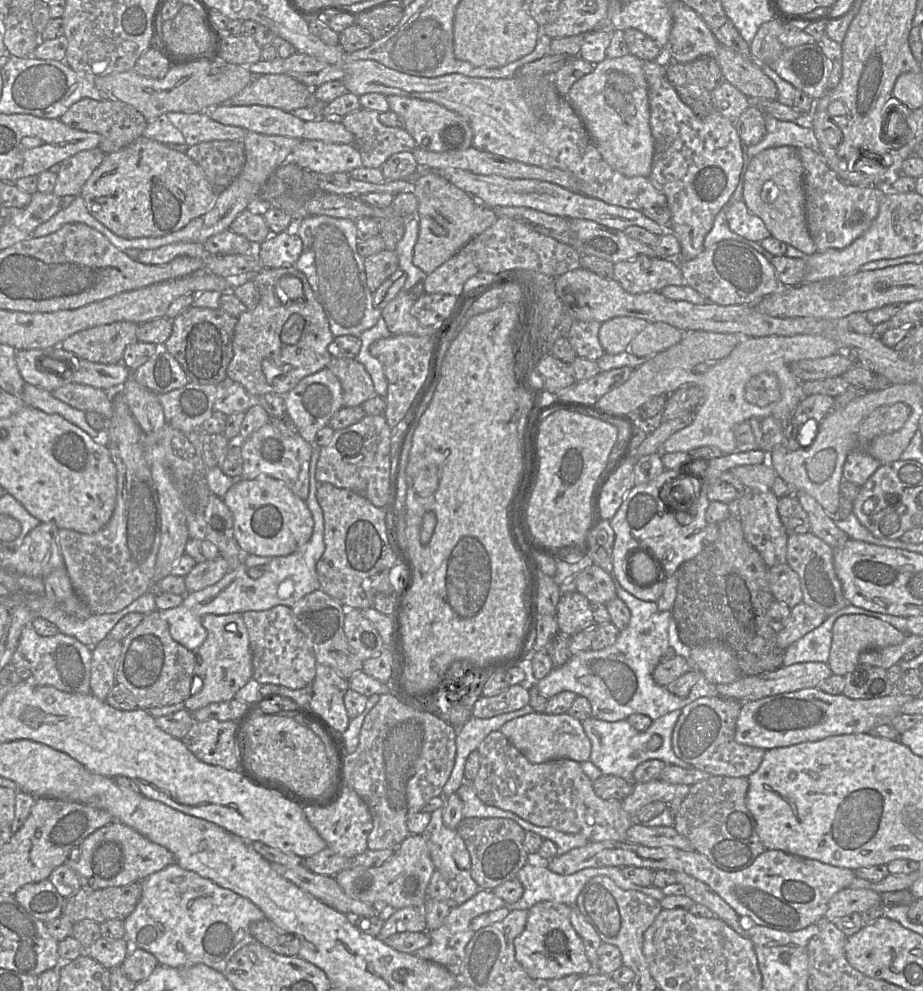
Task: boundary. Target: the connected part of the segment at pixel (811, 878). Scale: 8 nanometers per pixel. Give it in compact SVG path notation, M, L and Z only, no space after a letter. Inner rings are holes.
M617 841L589 842L583 847L574 848L543 863L546 863L547 868L554 873L561 875L573 874L584 868L610 866L684 872L707 884L740 917L749 917L757 925L783 931L797 931L810 924L824 921L824 915L833 895L849 888L856 877L854 870L776 849L761 853L747 868L725 871L697 851L688 852L671 846L647 847Z

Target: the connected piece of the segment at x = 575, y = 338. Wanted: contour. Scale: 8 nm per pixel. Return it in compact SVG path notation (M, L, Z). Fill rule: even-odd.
M575 320L567 334L576 355L597 361L605 352L599 341L601 322Z

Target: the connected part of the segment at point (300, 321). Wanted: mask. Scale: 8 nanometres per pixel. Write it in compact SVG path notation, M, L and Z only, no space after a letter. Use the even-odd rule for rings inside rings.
M296 266L260 268L253 277L260 299L253 309L238 318L233 335L233 358L227 367L227 377L242 385L254 398L266 393L285 395L303 378L326 368L332 360L328 351L335 336L326 314L303 272ZM295 276L303 286L303 300L282 303L276 291L279 278Z

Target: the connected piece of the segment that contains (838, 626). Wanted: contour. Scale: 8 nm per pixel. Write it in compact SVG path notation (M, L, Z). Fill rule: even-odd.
M847 614L839 617L832 629L832 645L828 666L833 674L844 676L859 664L862 652L887 646L897 645L904 641L906 633L901 632L892 624L864 614Z

